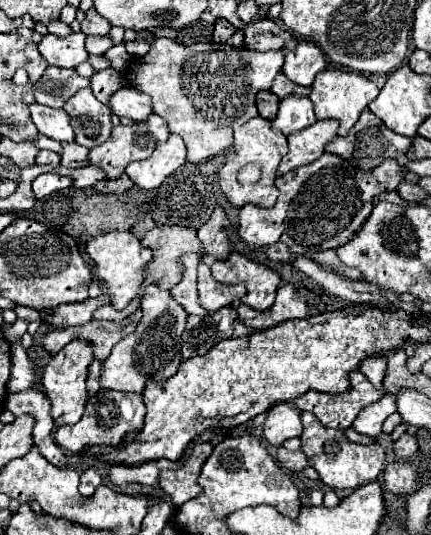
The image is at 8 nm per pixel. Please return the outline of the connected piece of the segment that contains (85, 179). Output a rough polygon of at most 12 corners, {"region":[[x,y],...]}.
{"region":[[66,166],[54,168],[62,176],[70,176],[78,188],[94,186],[106,176],[96,166],[68,170]]}

